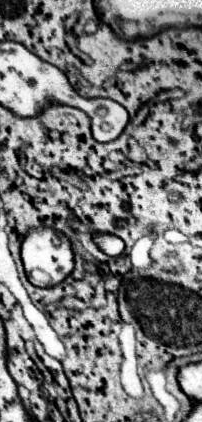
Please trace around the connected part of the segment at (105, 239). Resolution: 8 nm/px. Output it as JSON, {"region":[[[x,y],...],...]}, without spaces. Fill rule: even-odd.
{"region":[[[97,233],[93,235],[93,241],[98,247],[110,257],[118,257],[125,249],[124,242],[117,236],[109,233]]]}

